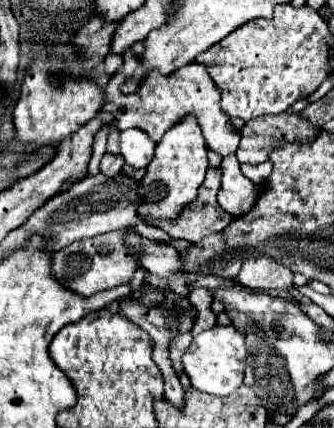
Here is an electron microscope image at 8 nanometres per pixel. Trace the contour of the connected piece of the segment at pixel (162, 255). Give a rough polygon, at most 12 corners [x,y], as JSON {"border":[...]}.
{"border":[[143,240],[139,264],[149,274],[181,270],[173,246]]}

